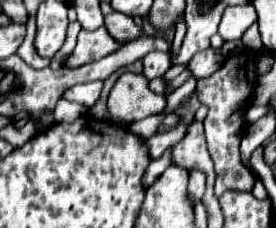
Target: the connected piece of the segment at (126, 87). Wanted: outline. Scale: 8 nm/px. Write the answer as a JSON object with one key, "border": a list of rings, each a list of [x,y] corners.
{"border":[[[126,72],[120,80],[114,82],[108,96],[108,114],[110,118],[120,118],[130,122],[144,120],[150,114],[162,112],[166,98],[154,94],[148,88],[148,78],[142,74]]]}

